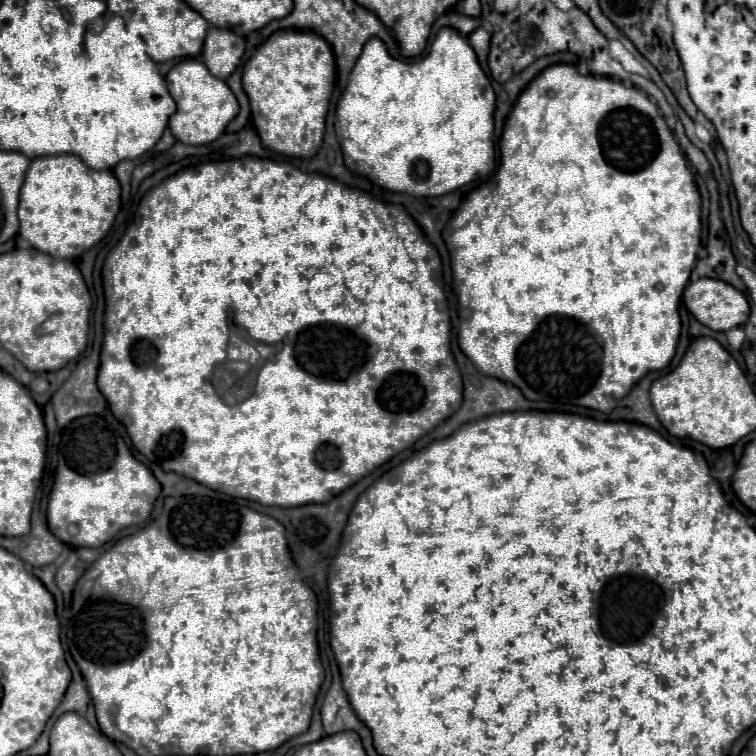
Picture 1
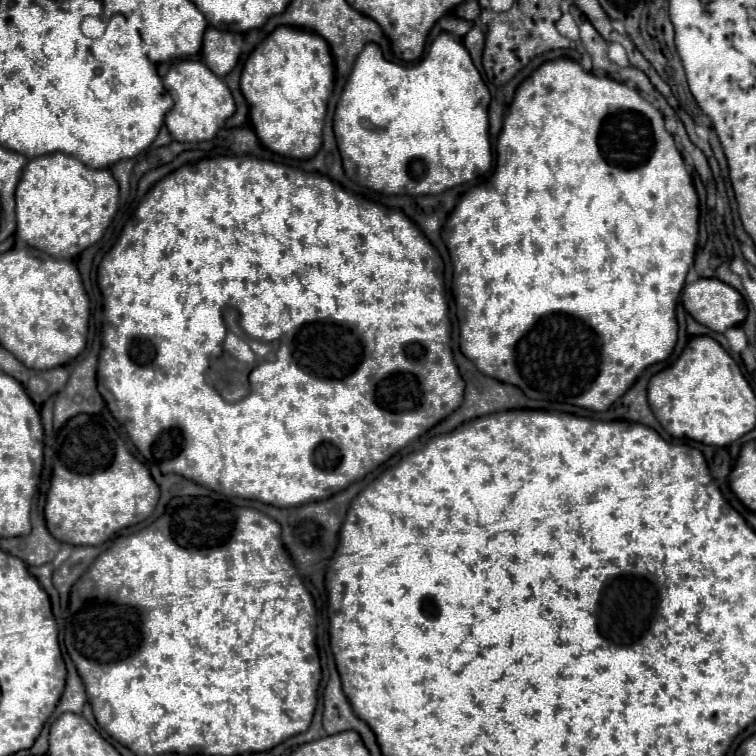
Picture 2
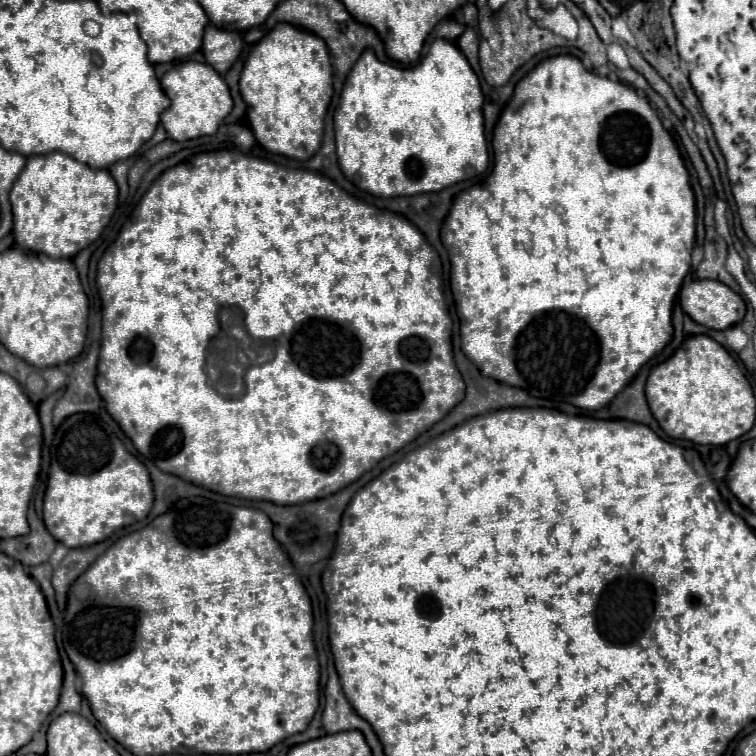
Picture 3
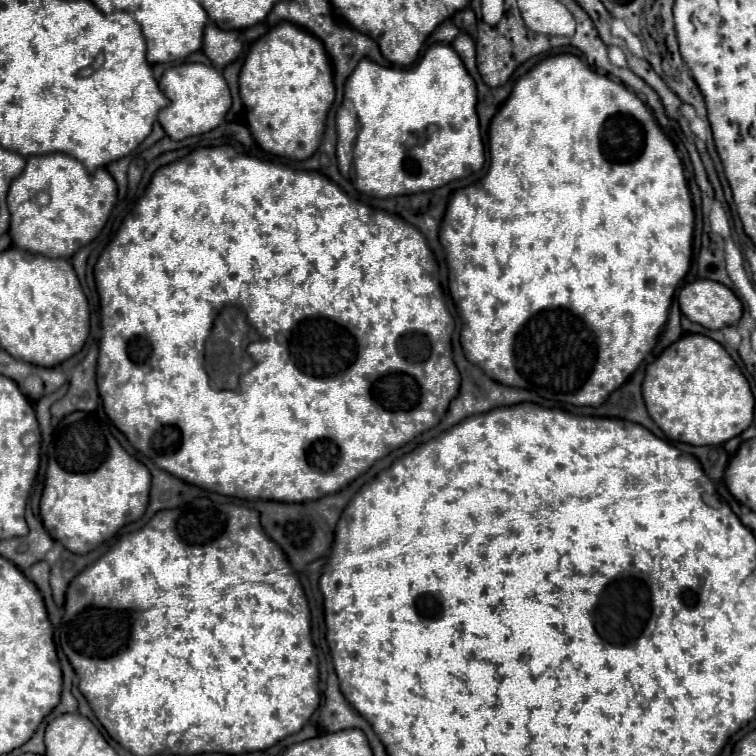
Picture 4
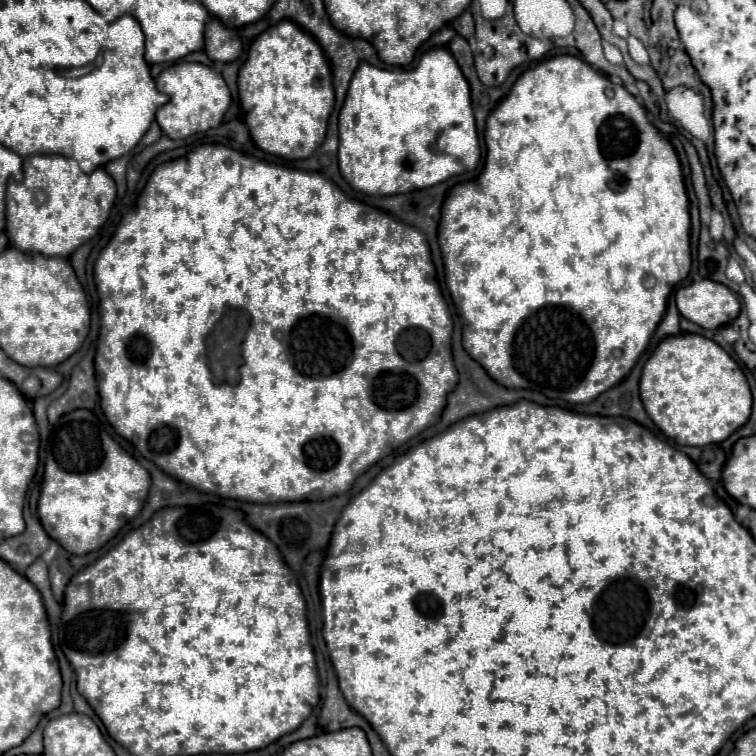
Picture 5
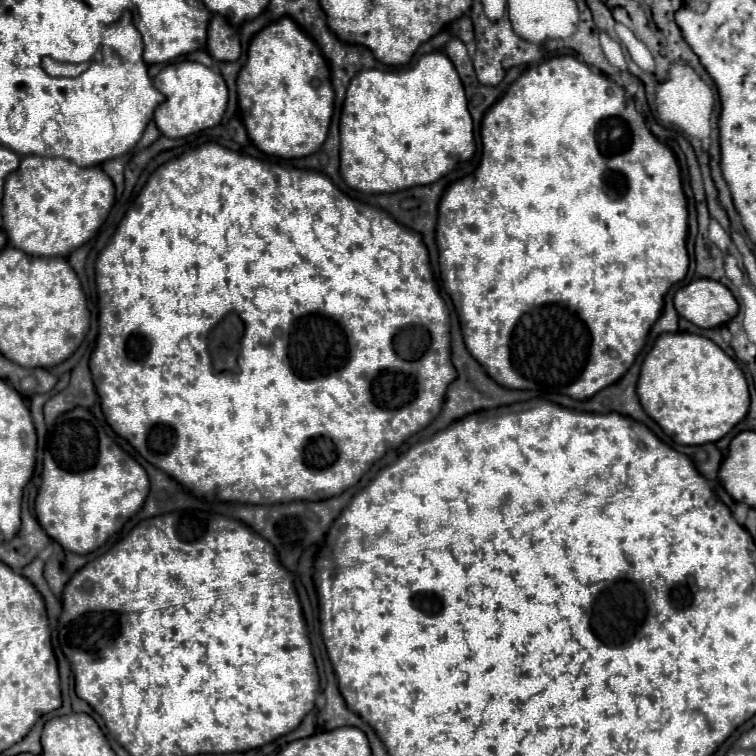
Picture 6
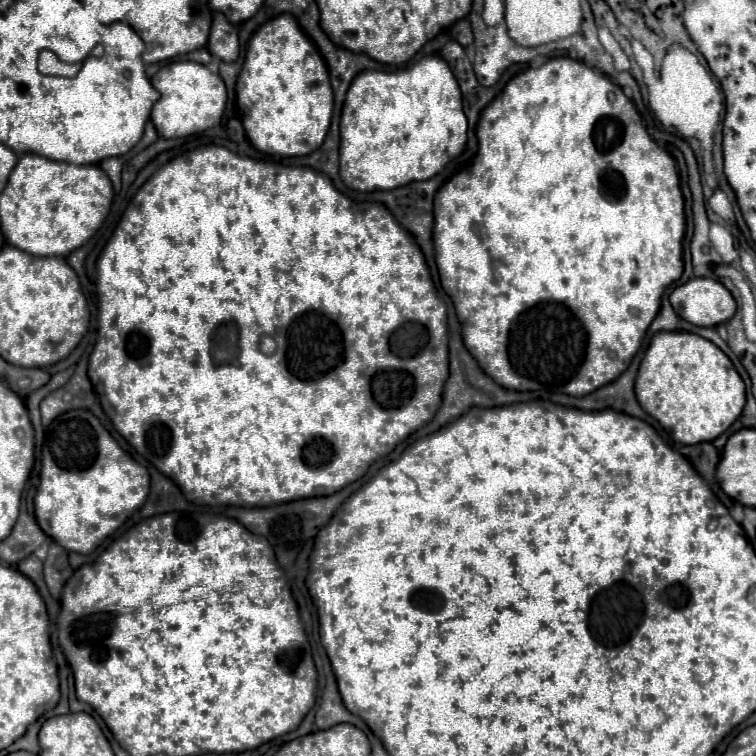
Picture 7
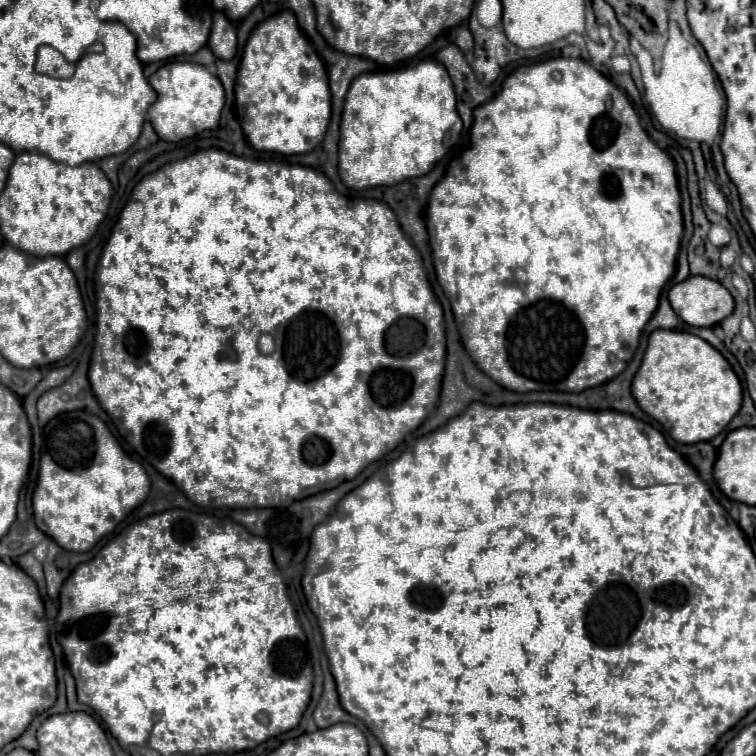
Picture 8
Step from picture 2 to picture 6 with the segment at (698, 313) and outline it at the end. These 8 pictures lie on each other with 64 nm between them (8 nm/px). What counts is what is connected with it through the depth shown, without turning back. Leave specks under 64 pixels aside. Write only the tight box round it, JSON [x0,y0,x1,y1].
[674,278,738,328]

